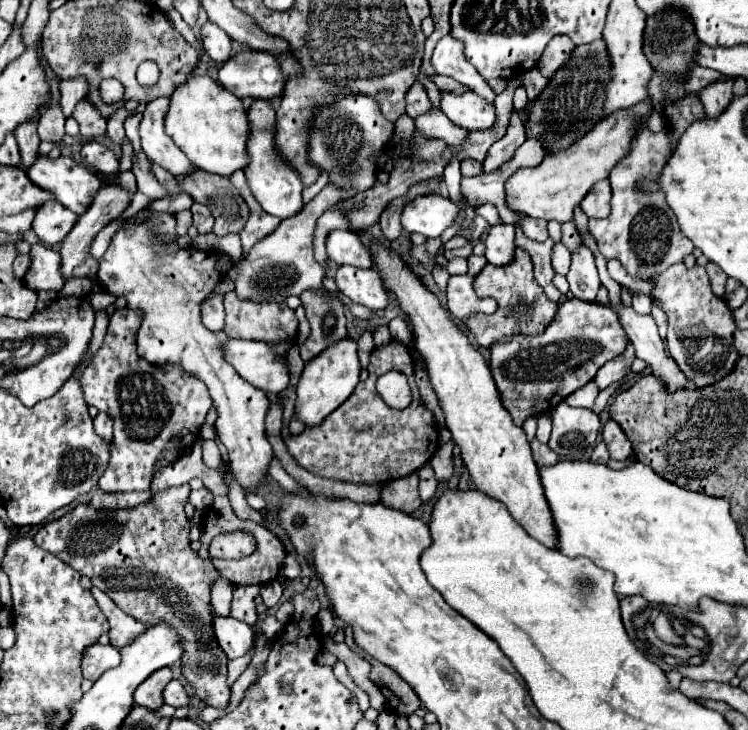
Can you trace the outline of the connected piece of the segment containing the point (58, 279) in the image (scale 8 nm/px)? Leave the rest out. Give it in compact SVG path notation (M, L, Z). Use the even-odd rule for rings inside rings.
M33 244L31 248L31 268L25 274L25 284L33 290L55 290L61 292L65 280L59 272L59 252L43 246Z

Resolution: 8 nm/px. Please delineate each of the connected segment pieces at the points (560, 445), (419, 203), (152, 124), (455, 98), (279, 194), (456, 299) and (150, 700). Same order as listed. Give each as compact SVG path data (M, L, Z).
M559 404L553 412L553 432L549 448L563 460L579 460L589 446L593 446L601 422L599 416L587 408L573 408Z
M439 194L421 196L403 208L401 224L409 234L417 232L425 238L439 238L455 222L459 212L459 206L449 198Z
M169 98L151 100L145 106L143 122L139 126L141 148L151 162L163 166L175 178L189 176L197 168L189 162L189 158L181 152L181 148L165 134L163 120L167 116L167 108L169 108Z
M441 92L441 110L453 124L465 130L487 130L497 122L495 106L475 92Z
M255 100L251 104L247 116L249 116L249 130L251 130L251 138L249 138L251 162L245 168L245 176L247 176L249 188L267 214L287 220L303 210L303 200L301 200L303 184L299 180L299 174L293 168L289 168L287 164L283 164L283 160L279 160L279 154L275 152L275 144L273 144L275 110L271 108L271 104L267 100Z
M469 274L451 276L447 286L447 310L451 316L463 320L473 312L491 314L495 310L495 302L491 298L477 298L473 292L473 278Z
M161 668L157 672L153 672L151 678L147 678L143 684L139 684L139 688L135 690L135 704L149 708L149 710L157 710L161 708L163 700L163 688L173 680L171 668Z

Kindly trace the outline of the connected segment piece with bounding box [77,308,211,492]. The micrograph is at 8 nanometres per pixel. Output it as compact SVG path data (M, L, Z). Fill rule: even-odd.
M131 308L115 310L103 346L93 354L81 376L77 376L85 402L105 410L113 420L111 460L99 480L99 488L105 492L149 490L153 466L165 444L173 436L183 436L185 442L195 440L211 408L207 388L197 376L183 372L179 364L153 366L137 356L135 336L141 318Z

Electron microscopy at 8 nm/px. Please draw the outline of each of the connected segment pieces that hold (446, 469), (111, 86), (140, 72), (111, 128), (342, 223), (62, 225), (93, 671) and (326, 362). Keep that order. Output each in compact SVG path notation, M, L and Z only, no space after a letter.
M452 440L445 442L445 444L433 454L433 458L431 458L431 462L429 462L431 468L433 468L433 472L435 472L435 478L437 478L439 482L447 482L447 480L451 480L451 476L453 476L451 450L453 450L454 445Z
M109 78L109 80L103 80L101 82L101 98L111 104L111 102L119 102L123 98L123 86L121 82Z
M144 61L138 67L136 78L143 86L152 86L157 83L160 76L158 66L152 61Z
M119 108L119 110L117 110L115 114L111 114L109 120L107 120L107 136L109 136L113 142L117 142L117 144L123 144L123 140L125 140L123 122L125 122L127 116L129 116L129 112L127 112L125 108Z
M335 204L331 206L331 210L323 212L317 220L317 228L315 228L315 260L323 266L323 270L327 270L327 264L329 264L329 256L327 256L327 250L325 250L325 240L327 240L327 232L331 230L353 230L351 228L351 222L347 220L345 212Z
M57 200L47 202L47 204L39 206L35 212L33 232L39 236L39 240L43 244L55 246L55 244L63 242L67 232L71 232L71 228L75 226L75 220L79 220L79 216L75 212L63 208L63 204L59 204Z
M93 644L83 652L83 664L81 664L81 672L85 678L89 680L97 680L105 670L115 668L121 662L121 654L117 648L113 648L111 644L103 646L103 644Z
M345 338L325 352L321 352L317 358L305 364L305 370L295 386L297 400L295 400L295 416L309 428L319 426L335 408L339 408L355 390L359 382L359 358L357 358L357 342Z

